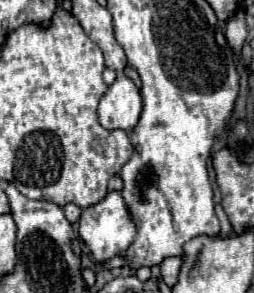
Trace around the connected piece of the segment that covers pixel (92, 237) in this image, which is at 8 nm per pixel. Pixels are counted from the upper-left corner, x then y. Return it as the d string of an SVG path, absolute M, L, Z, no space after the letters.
M109 192L101 202L93 204L93 206L89 206L89 208L85 208L81 212L79 236L83 238L85 246L89 248L91 258L97 264L105 264L107 260L123 254L133 244L135 234L137 234L137 226L131 220L127 204L125 204L125 200L123 200L123 196L119 192Z

